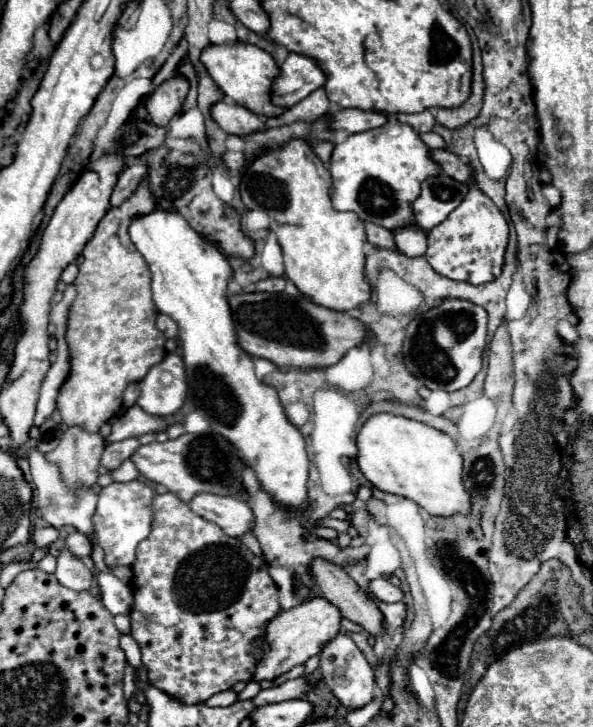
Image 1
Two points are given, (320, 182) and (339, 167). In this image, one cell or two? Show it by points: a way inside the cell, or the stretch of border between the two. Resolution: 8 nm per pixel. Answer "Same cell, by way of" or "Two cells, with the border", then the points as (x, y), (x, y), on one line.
Two cells, with the border (328, 164), (329, 174), (332, 176), (333, 183), (333, 193), (331, 196), (333, 206), (339, 212), (353, 211), (365, 224)

